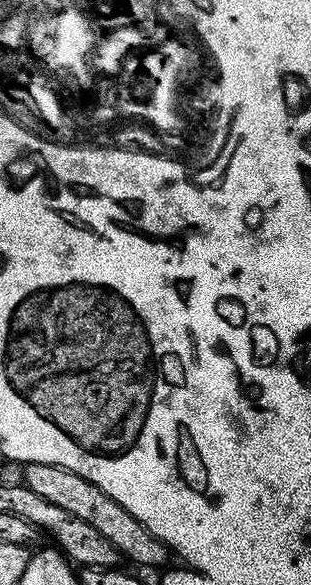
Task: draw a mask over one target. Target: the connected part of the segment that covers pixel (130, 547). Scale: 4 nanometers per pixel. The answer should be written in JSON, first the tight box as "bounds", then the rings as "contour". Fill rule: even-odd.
{"bounds":[23,463,171,568],"contour":[[[27,463],[23,467],[23,482],[27,489],[33,490],[46,501],[59,505],[59,509],[67,509],[67,513],[79,517],[79,521],[87,521],[91,529],[99,529],[99,533],[103,533],[103,537],[107,537],[107,541],[115,545],[120,555],[126,560],[130,559],[130,564],[164,568],[165,562],[171,559],[169,548],[163,541],[159,541],[159,537],[155,537],[139,521],[135,521],[135,517],[131,517],[131,513],[127,513],[127,509],[123,509],[119,501],[111,501],[111,497],[107,497],[107,493],[103,493],[99,485],[91,485],[91,481],[79,477],[79,473],[71,473],[66,467],[59,465]]]}

